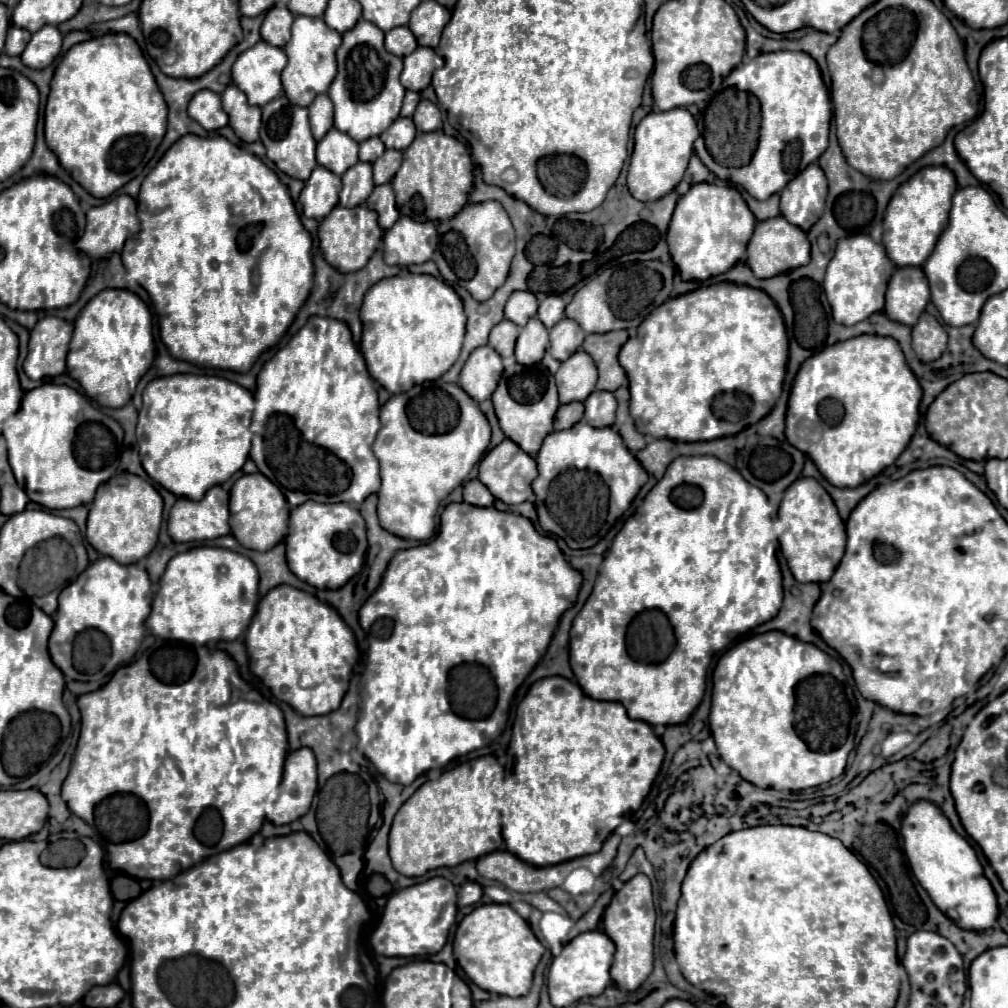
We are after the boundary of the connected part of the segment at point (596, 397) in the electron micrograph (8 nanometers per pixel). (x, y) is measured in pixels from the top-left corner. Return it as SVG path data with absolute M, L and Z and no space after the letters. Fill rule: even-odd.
M595 390L589 394L585 404L585 422L591 426L611 426L615 422L617 400L611 392Z

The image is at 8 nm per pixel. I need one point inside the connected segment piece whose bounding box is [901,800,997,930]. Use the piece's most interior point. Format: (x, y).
(946, 866)

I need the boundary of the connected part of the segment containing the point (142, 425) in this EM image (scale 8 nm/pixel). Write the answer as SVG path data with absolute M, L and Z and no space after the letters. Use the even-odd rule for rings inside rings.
M173 374L151 380L143 392L143 408L137 424L139 458L141 464L145 462L145 472L175 496L201 500L207 488L223 484L243 468L251 448L249 424L253 406L253 394L247 388L219 376Z

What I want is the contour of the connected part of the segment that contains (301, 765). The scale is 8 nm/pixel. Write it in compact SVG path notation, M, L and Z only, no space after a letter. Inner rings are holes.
M311 748L289 752L281 794L269 816L273 824L289 824L307 814L317 792L317 760Z

